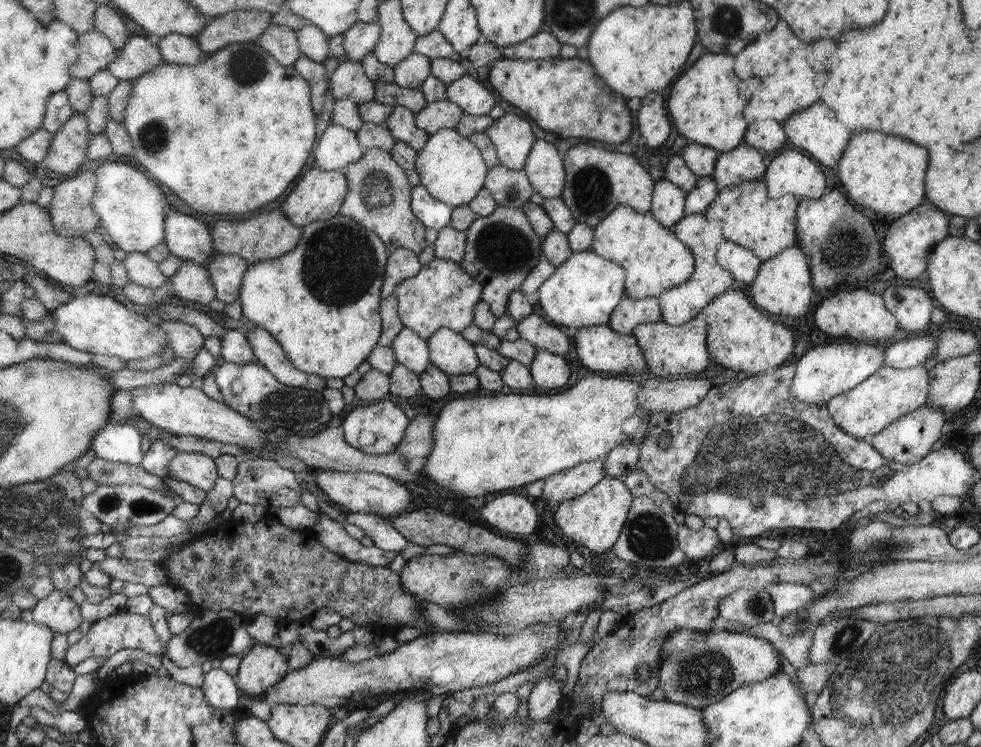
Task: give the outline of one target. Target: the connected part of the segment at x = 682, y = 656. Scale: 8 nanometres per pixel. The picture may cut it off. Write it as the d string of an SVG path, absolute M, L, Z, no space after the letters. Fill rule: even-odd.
M680 629L662 644L659 687L667 701L702 710L743 685L762 682L782 671L778 656L779 650L770 641L746 633Z

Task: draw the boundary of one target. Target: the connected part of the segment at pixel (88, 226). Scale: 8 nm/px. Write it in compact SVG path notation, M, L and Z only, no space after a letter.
M88 170L68 177L53 188L48 212L61 237L83 238L100 226L100 217L91 205L96 185L95 172Z

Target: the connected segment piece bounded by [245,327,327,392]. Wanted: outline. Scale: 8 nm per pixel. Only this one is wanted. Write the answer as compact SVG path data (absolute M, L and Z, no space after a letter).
M260 327L252 328L245 335L257 362L267 368L278 380L292 388L320 391L327 386L321 376L309 375L297 369L288 358L286 350L269 333Z

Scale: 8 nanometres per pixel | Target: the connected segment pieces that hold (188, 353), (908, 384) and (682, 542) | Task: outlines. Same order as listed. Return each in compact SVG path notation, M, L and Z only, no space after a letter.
M161 321L158 325L167 332L168 345L176 357L189 361L196 358L204 344L203 334L197 328L180 321Z
M918 365L907 369L882 366L874 375L857 384L852 390L833 396L827 402L828 412L844 432L858 440L870 438L907 415L927 404L929 393L929 367Z
M680 524L677 530L677 541L682 552L690 562L699 563L706 558L718 544L718 534L710 527L700 527L698 530Z

